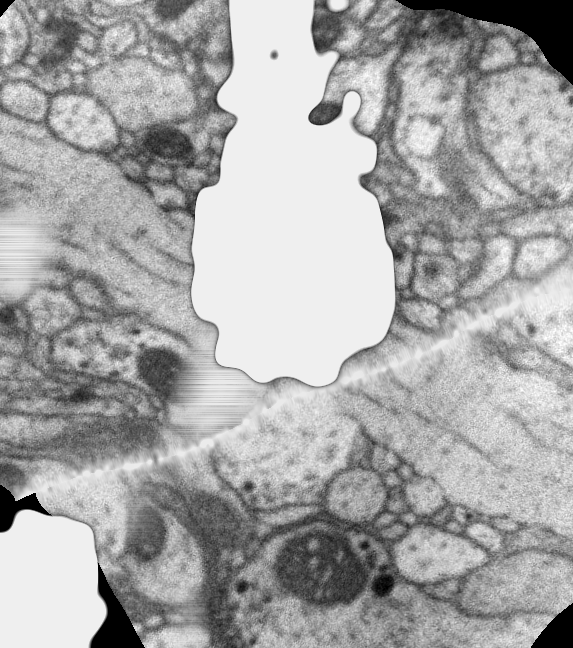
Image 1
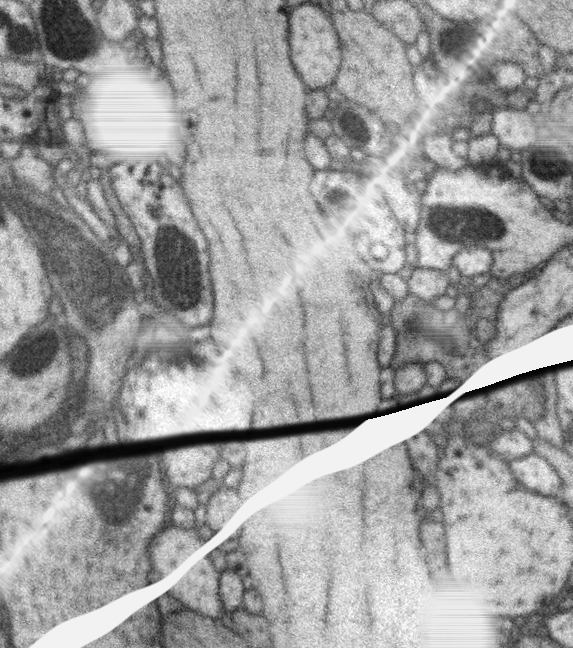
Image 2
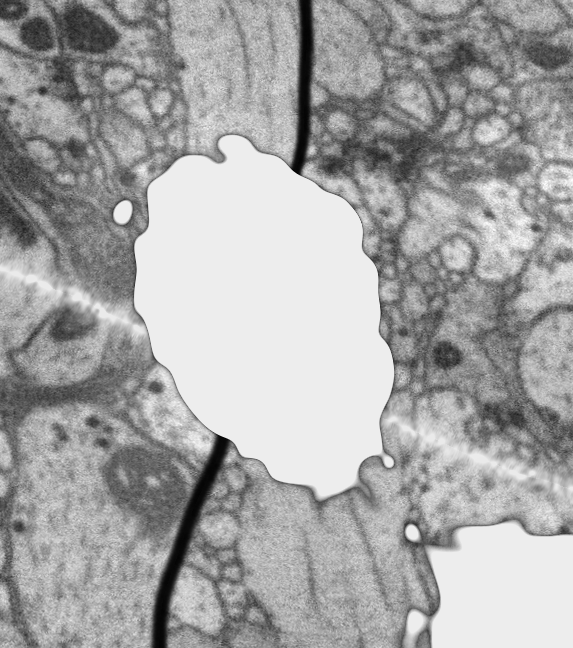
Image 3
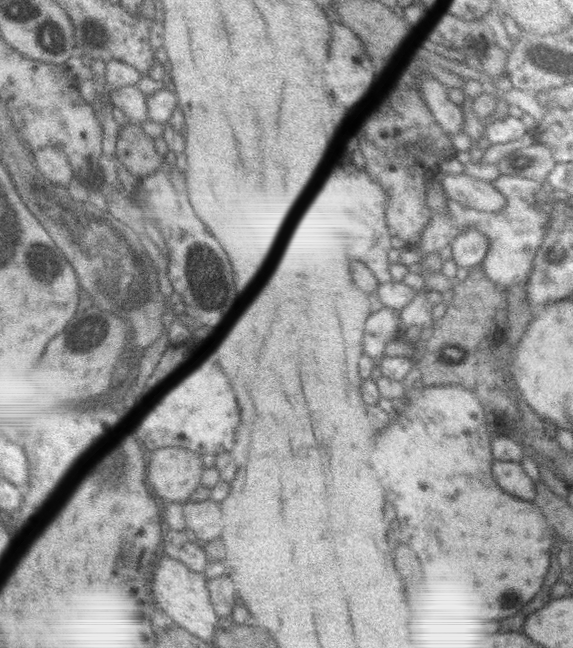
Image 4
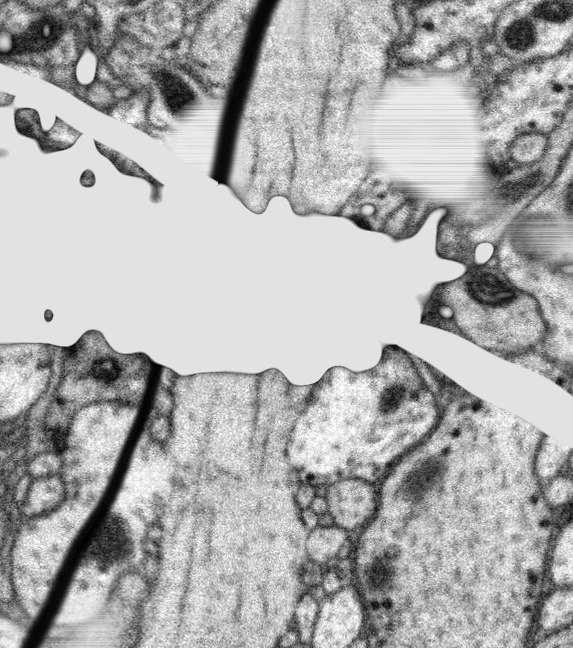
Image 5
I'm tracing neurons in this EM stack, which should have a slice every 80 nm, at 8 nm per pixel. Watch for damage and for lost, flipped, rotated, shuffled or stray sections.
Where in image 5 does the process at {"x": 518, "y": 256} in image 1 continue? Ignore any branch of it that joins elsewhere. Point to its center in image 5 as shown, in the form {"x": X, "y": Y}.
{"x": 47, "y": 492}

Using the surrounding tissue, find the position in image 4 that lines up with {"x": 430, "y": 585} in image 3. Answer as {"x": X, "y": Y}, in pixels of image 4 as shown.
{"x": 411, "y": 585}

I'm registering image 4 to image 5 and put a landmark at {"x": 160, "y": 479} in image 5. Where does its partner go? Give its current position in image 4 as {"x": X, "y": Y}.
{"x": 376, "y": 461}

